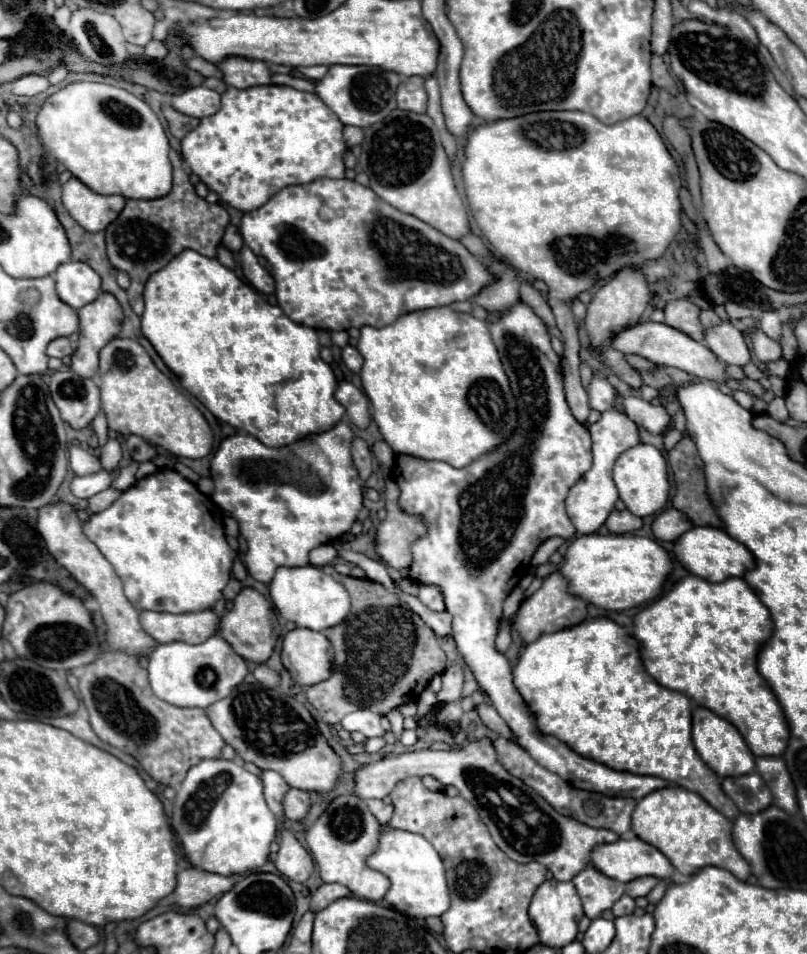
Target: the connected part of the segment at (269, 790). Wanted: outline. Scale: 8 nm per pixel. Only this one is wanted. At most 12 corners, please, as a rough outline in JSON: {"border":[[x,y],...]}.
{"border":[[261,770],[265,802],[283,818],[281,798],[289,784],[273,770]]}

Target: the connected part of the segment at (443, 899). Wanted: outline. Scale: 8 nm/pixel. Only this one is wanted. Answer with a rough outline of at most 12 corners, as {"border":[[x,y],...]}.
{"border":[[381,826],[367,866],[411,918],[449,908],[445,868],[421,836]]}

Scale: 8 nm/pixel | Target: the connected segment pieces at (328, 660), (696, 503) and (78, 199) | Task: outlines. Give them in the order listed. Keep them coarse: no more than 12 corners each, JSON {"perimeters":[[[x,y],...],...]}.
{"perimeters":[[[293,628],[281,662],[299,686],[329,678],[333,646],[323,632]],[[689,436],[669,450],[673,506],[695,526],[721,528]],[[81,180],[63,184],[63,204],[87,232],[103,232],[123,196],[101,196]]]}

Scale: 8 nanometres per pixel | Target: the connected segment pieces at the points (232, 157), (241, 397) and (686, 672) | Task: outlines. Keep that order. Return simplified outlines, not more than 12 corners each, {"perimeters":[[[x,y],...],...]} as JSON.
{"perimeters":[[[229,88],[181,140],[251,212],[343,178],[343,124],[313,92]],[[215,258],[149,276],[143,336],[221,422],[343,418],[315,328]],[[685,576],[633,616],[643,668],[737,726],[789,728],[757,672],[769,610],[743,578]]]}

